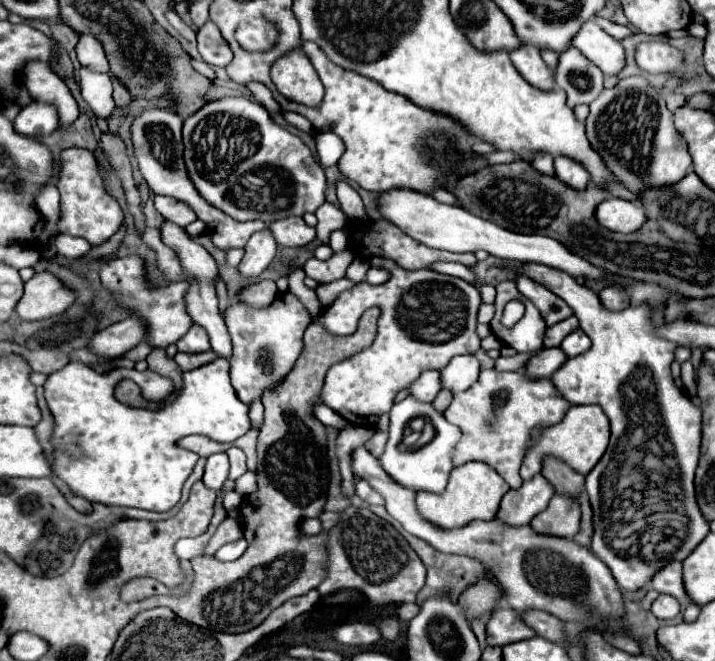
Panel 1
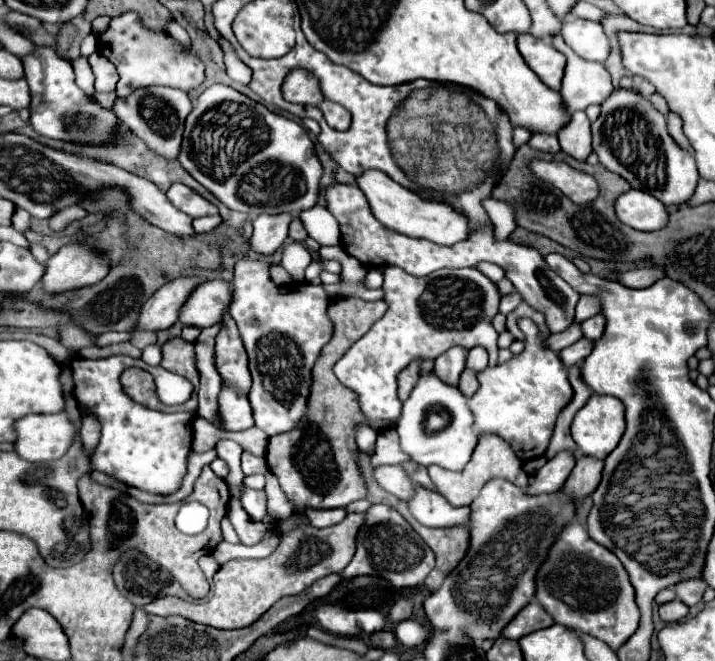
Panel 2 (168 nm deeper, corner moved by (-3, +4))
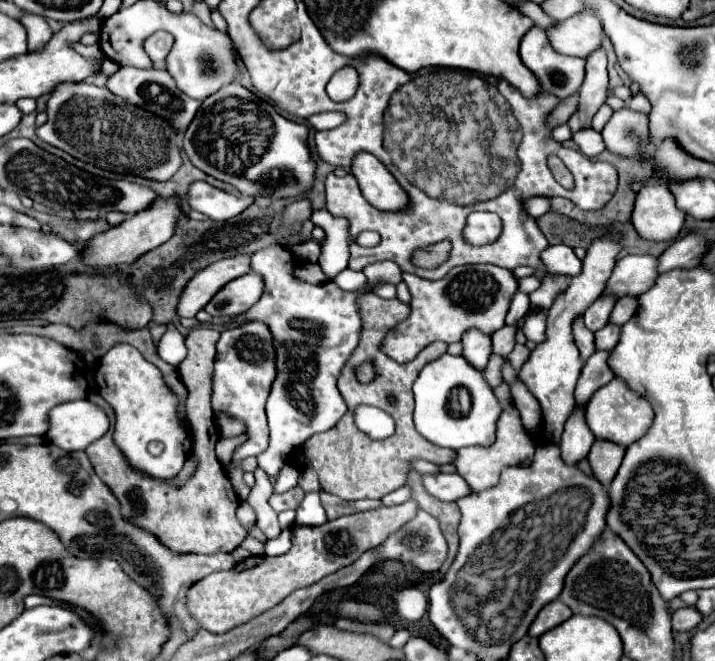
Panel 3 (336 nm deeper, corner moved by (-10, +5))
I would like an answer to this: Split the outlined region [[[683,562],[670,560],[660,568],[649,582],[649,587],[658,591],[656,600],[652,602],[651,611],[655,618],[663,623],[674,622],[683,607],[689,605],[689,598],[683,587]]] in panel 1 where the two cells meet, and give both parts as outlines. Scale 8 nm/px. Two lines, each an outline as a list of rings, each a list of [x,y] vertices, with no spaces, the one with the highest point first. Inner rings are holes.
[[[670,560],[666,566],[660,568],[649,582],[649,587],[658,591],[658,594],[667,594],[678,599],[682,607],[689,605],[689,598],[683,587],[683,562]]]
[[[659,594],[652,602],[651,611],[655,618],[663,623],[674,622],[679,614],[682,614],[683,607],[678,599],[667,594]]]

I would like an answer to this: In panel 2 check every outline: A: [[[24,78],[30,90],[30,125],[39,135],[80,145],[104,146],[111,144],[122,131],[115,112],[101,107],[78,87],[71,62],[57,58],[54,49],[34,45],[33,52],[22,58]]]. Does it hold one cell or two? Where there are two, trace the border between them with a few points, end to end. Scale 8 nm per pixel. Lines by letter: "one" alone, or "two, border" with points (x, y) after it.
A: one

